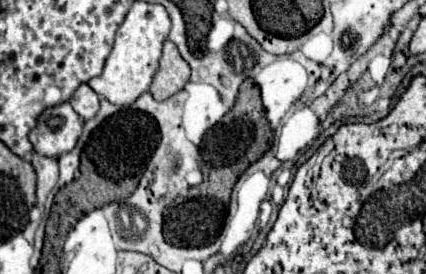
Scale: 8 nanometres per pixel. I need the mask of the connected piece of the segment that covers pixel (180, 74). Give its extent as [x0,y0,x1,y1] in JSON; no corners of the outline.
[150,41,190,101]

